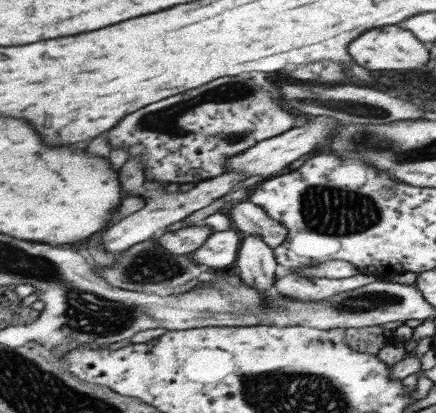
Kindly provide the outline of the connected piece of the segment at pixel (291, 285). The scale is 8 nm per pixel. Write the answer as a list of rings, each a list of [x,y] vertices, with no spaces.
[[[289,273],[278,277],[276,289],[284,297],[299,301],[325,301],[346,292],[353,292],[379,281],[382,277],[359,273],[344,279],[329,277],[303,277],[301,273]]]

